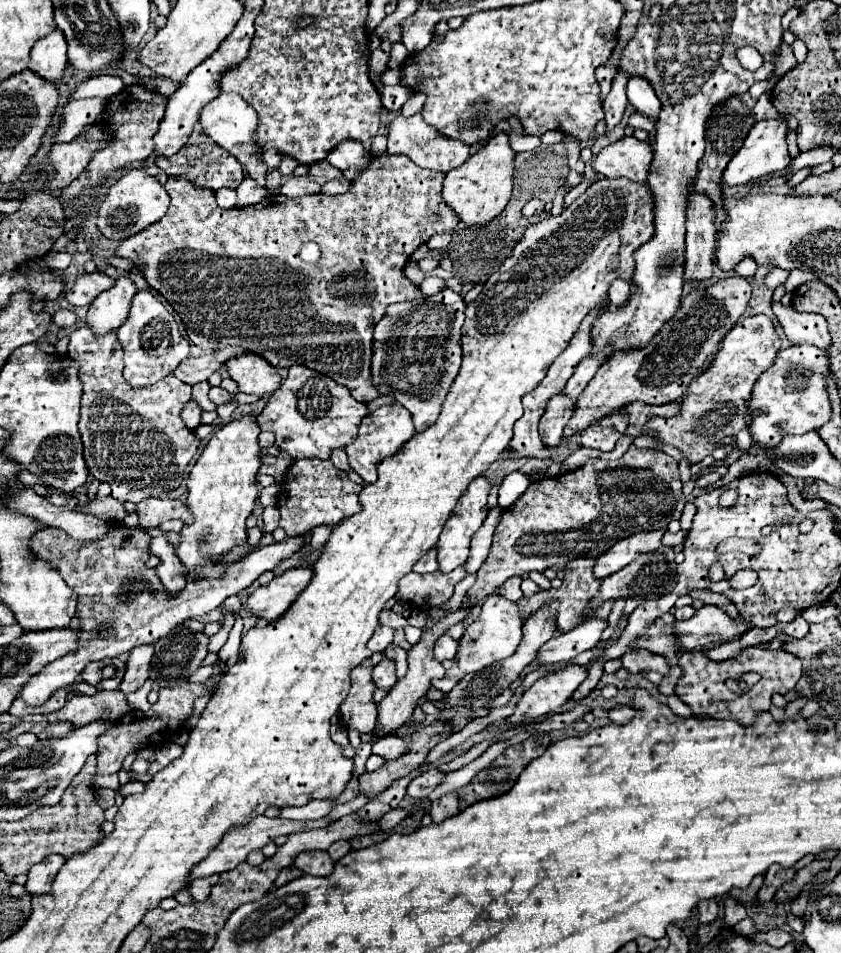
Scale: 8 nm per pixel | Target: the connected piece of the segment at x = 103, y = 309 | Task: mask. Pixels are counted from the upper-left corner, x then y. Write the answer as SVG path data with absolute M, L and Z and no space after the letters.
M117 278L111 290L105 290L91 302L85 322L95 336L117 332L125 324L135 292L137 288L129 278Z

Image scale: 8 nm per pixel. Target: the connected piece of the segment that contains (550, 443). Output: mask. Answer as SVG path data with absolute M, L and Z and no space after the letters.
M557 394L547 402L545 414L541 416L539 422L539 434L543 438L543 444L547 448L553 448L561 442L563 438L563 428L567 424L567 420L571 418L575 408L575 402L567 396L567 394Z

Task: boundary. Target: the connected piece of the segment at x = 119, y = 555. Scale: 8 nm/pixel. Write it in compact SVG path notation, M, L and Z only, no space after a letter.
M115 524L111 534L99 542L75 542L59 528L39 530L39 534L31 538L31 550L37 556L43 556L43 560L51 560L69 588L77 592L77 618L81 620L81 638L77 652L51 662L47 668L43 668L41 674L35 674L35 678L23 686L19 698L23 698L29 706L41 706L57 688L73 684L89 662L115 658L123 652L131 652L139 644L153 644L167 636L183 620L199 618L219 608L229 596L249 588L263 572L273 570L283 558L299 550L303 542L307 542L307 536L285 538L283 542L255 550L243 560L227 566L219 578L199 578L193 582L187 580L185 588L177 596L169 596L155 570L145 568L149 550L147 534L143 528L127 528L123 524Z

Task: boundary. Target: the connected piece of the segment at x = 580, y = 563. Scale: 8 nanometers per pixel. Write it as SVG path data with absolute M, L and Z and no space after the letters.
M577 558L565 566L563 586L559 590L543 590L531 598L521 598L519 608L521 616L529 618L535 610L539 610L547 600L559 600L557 614L557 630L565 632L579 624L579 610L599 592L601 582L595 582L593 576L595 558Z

